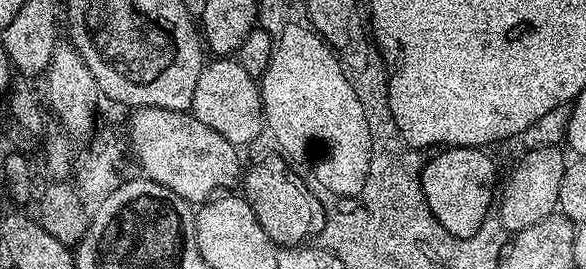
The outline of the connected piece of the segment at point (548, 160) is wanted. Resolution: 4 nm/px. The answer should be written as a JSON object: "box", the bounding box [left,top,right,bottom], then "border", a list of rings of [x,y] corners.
{"box":[496,147,568,234],"border":[[[561,147],[531,148],[521,153],[523,156],[519,158],[518,165],[511,170],[506,185],[503,188],[501,185],[500,200],[502,196],[502,205],[498,209],[496,208],[496,215],[502,221],[502,226],[507,233],[513,234],[528,226],[536,226],[536,222],[540,222],[540,218],[555,215],[560,198],[560,182],[564,179],[564,170],[568,163],[567,157],[562,157],[562,151]]]}

